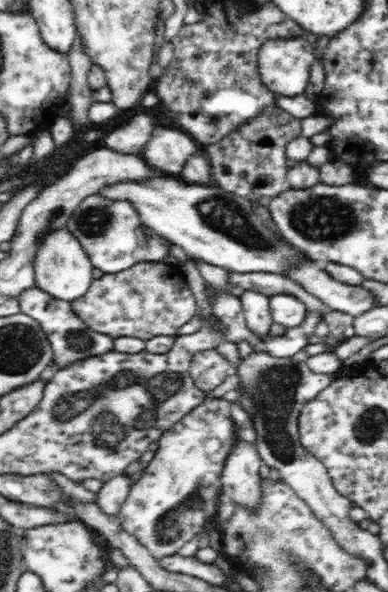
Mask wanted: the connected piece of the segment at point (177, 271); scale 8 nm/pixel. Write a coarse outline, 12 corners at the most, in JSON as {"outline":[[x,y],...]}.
{"outline":[[180,264],[96,274],[70,306],[96,332],[175,337],[196,314]]}

